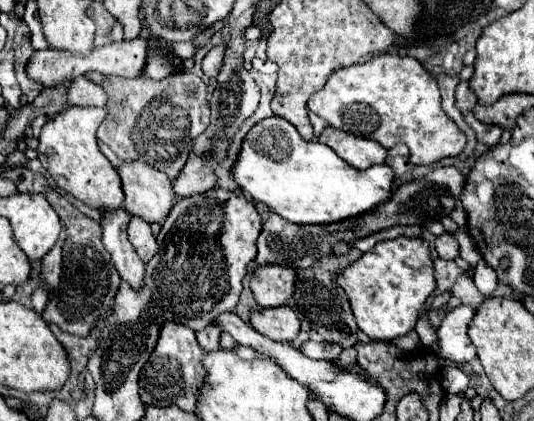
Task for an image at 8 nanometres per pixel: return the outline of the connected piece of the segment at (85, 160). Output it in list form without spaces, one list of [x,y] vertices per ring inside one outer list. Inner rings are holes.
[[[67,106],[63,112],[47,120],[47,124],[39,134],[39,148],[37,148],[39,162],[55,178],[57,186],[97,210],[101,210],[103,206],[119,208],[123,204],[121,178],[113,168],[113,164],[101,154],[97,146],[97,130],[107,118],[107,112],[109,112],[107,106],[101,108]]]

